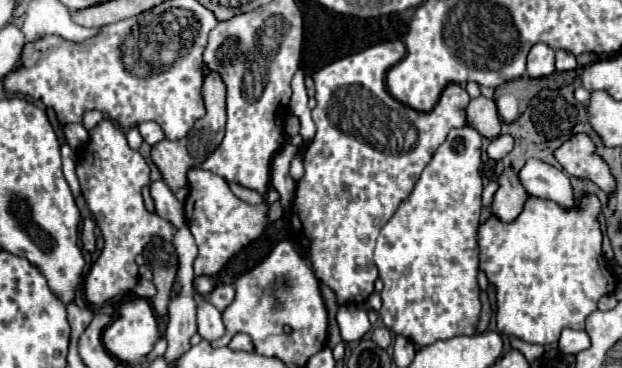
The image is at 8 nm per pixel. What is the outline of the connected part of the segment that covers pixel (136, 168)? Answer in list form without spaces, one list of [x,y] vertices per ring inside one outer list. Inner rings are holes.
[[[102,120],[90,132],[90,142],[76,166],[76,174],[80,178],[88,208],[94,214],[94,220],[104,236],[104,248],[92,264],[84,282],[84,294],[88,302],[100,308],[104,302],[116,296],[126,296],[134,290],[134,286],[138,284],[136,256],[152,238],[166,238],[166,242],[172,242],[176,226],[160,218],[156,212],[148,212],[144,208],[140,190],[142,186],[150,184],[150,168],[136,150],[128,148],[126,134],[114,122]]]

